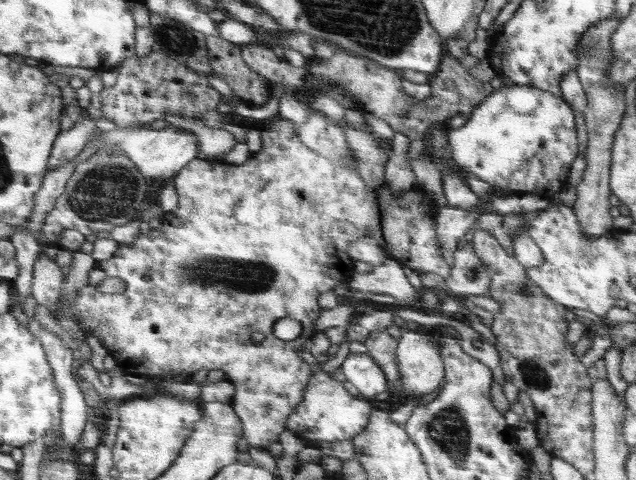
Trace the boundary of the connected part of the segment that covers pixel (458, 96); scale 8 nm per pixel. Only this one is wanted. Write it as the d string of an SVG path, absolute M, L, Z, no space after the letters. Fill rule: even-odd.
M339 47L328 61L318 57L307 61L307 68L305 68L307 78L303 86L295 90L294 96L300 95L314 99L324 85L334 85L349 90L355 100L354 109L358 108L361 112L366 110L385 120L395 133L401 132L411 141L423 138L430 126L447 123L454 116L462 115L468 118L475 108L494 91L489 82L470 76L466 68L462 68L460 60L450 54L442 60L441 71L437 71L428 82L431 95L425 102L416 100L402 90L401 75L397 70L385 68L364 56L356 54L352 56Z

